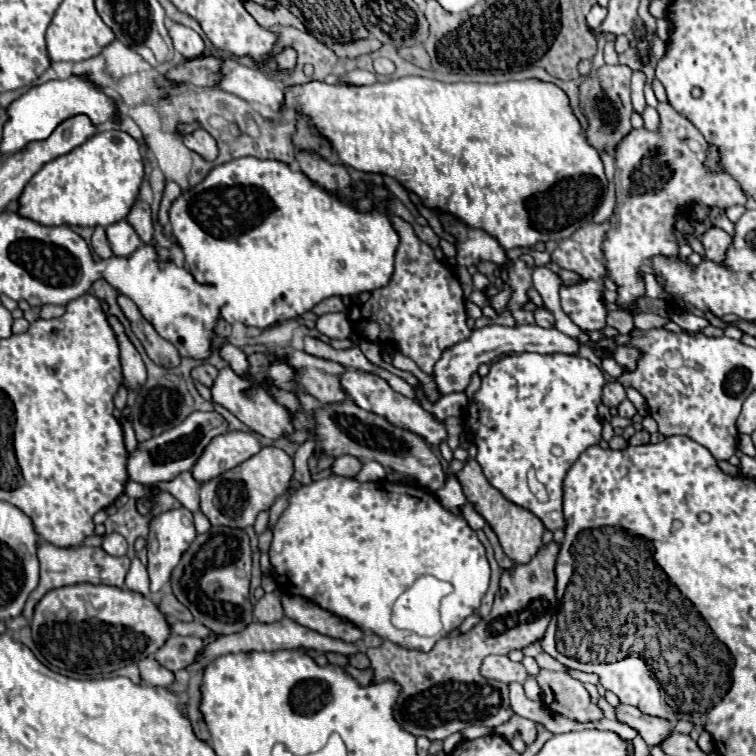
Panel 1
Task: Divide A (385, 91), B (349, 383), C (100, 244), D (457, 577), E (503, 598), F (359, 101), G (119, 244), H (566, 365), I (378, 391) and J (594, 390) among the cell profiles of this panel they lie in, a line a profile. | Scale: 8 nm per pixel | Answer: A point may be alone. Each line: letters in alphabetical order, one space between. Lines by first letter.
A F
B I
C
D
E
G
H J

